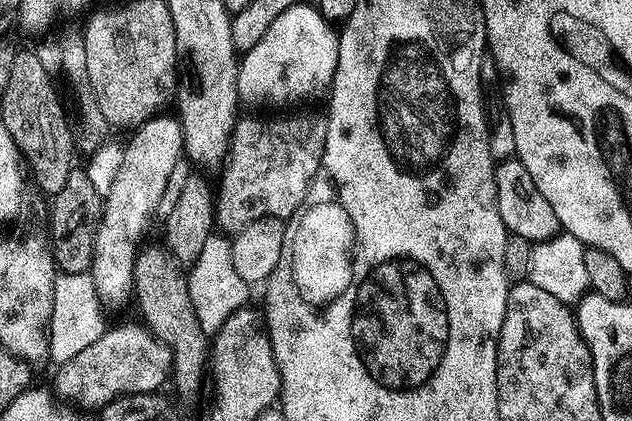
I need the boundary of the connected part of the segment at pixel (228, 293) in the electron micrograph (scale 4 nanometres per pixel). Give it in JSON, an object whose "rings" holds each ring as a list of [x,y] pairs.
{"rings":[[[211,235],[209,242],[201,246],[199,257],[190,265],[186,277],[187,290],[197,322],[209,338],[215,337],[221,330],[221,326],[225,326],[225,318],[229,318],[229,314],[233,314],[248,303],[249,286],[237,275],[237,270],[233,267],[231,240],[226,235]]]}

